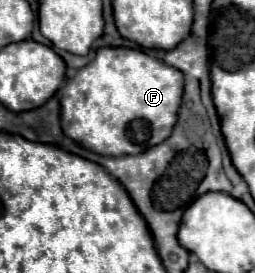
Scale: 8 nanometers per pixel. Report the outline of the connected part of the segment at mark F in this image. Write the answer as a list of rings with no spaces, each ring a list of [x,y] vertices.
[[[104,47],[98,49],[94,61],[78,69],[72,79],[60,89],[60,107],[62,107],[62,131],[78,141],[82,147],[98,155],[134,155],[142,153],[158,143],[162,143],[170,133],[178,117],[178,107],[182,99],[182,73],[164,61],[158,61],[146,55],[140,49],[128,47]]]

